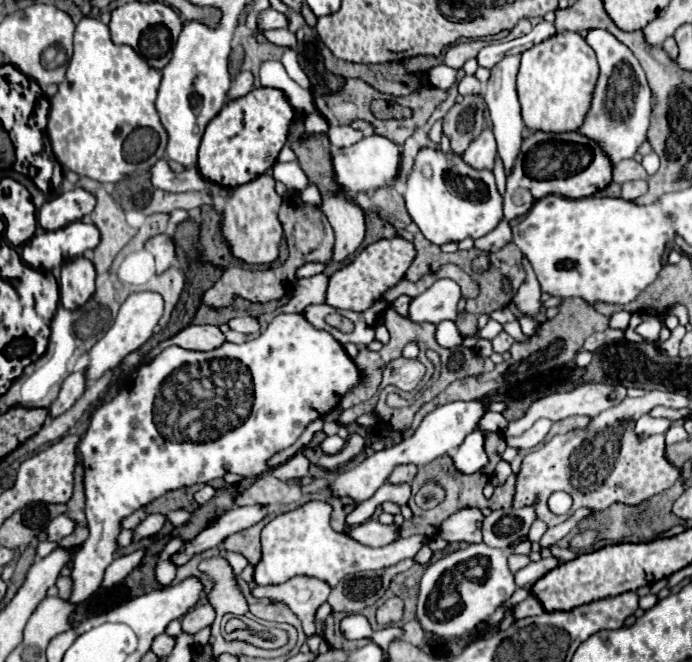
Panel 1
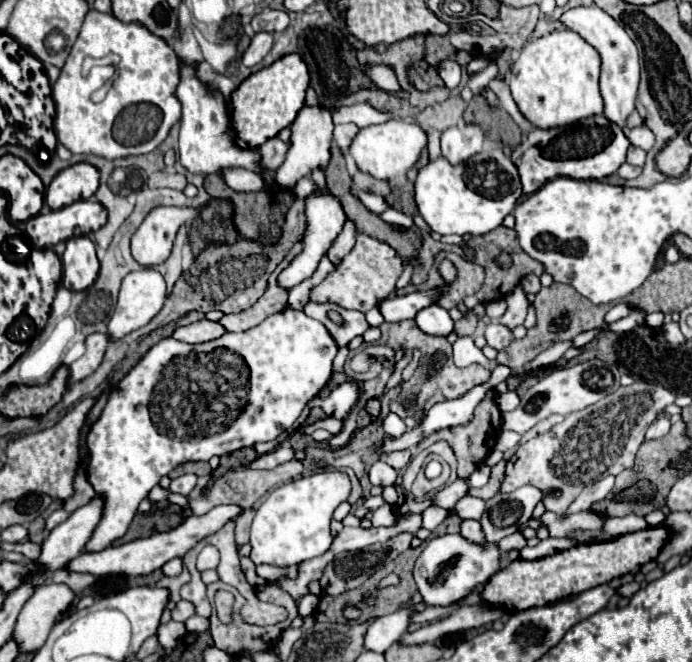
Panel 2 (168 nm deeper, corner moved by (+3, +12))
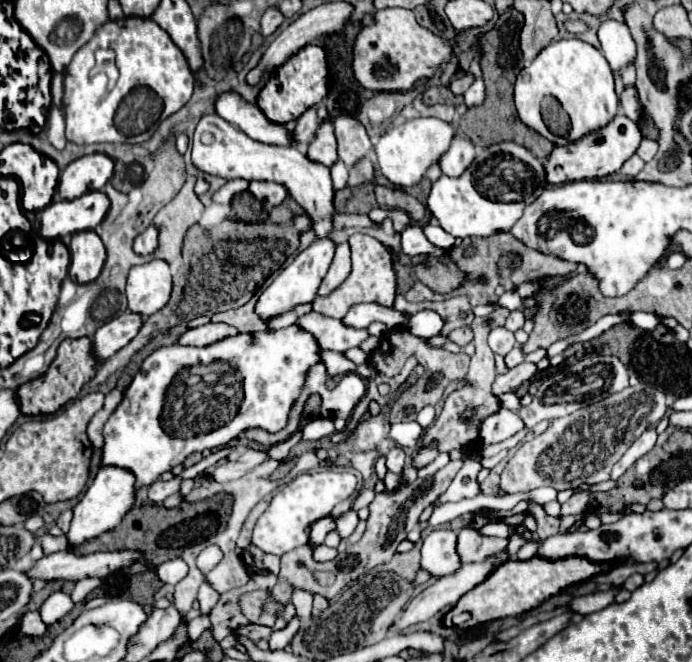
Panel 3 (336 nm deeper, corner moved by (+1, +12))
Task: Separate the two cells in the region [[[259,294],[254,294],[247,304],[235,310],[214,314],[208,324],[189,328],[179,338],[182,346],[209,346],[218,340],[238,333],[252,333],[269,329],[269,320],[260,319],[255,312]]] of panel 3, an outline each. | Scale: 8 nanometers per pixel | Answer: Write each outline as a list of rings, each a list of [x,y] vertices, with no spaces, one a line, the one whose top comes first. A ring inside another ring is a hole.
[[[254,294],[247,304],[235,310],[228,310],[210,317],[213,323],[224,323],[233,326],[238,333],[252,333],[269,329],[269,320],[260,319],[255,312],[259,294]]]
[[[209,322],[196,328],[189,328],[179,338],[178,344],[197,347],[209,346],[209,344],[214,344],[229,336],[236,336],[236,334],[238,331],[229,324]]]

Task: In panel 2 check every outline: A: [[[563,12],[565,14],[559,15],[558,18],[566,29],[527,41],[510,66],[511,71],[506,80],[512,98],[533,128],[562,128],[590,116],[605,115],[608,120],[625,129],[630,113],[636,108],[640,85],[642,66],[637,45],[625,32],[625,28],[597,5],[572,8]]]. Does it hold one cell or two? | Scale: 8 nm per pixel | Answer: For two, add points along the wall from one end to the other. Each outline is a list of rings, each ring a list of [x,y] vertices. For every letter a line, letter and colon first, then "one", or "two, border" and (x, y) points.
A: two, border (566, 29), (578, 33), (598, 53), (601, 63), (599, 91), (603, 100), (602, 114)

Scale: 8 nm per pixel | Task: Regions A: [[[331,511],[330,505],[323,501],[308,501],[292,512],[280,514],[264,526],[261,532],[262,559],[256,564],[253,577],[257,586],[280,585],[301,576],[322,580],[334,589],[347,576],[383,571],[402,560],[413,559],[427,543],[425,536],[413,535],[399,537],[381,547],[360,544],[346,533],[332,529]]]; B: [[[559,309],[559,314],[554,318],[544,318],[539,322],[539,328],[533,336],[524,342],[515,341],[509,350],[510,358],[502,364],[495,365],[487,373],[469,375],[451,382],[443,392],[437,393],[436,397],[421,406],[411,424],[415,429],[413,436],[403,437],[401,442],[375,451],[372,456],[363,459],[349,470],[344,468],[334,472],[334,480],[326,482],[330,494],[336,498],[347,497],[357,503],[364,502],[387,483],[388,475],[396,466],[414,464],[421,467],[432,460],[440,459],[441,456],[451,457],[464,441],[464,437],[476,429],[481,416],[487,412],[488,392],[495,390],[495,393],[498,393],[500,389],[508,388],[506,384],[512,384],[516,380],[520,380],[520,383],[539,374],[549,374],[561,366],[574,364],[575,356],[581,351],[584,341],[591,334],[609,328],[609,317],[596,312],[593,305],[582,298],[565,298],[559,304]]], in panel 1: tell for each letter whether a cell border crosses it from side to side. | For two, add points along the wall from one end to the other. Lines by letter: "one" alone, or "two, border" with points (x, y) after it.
A: one
B: two, border (487, 398), (456, 400), (444, 403), (430, 411), (419, 422), (417, 429)

